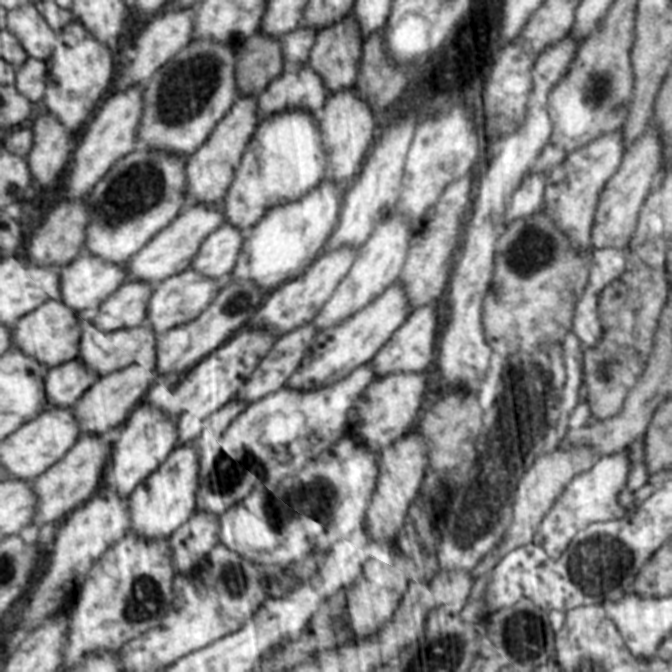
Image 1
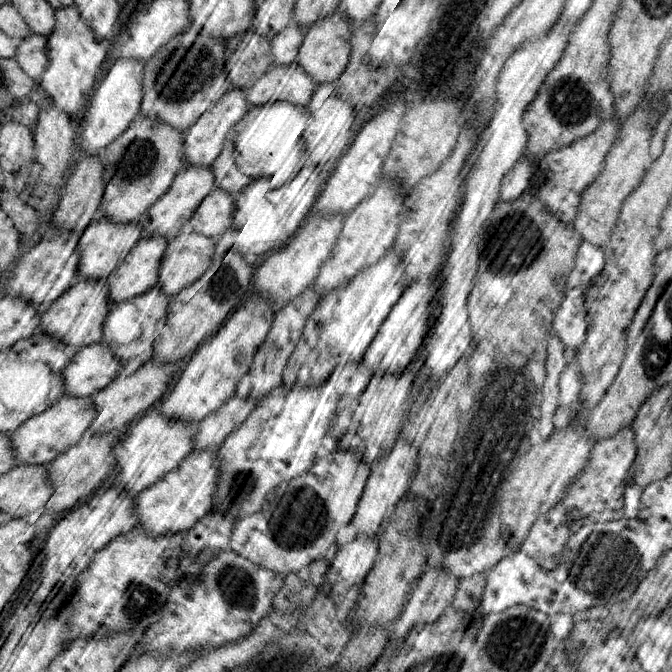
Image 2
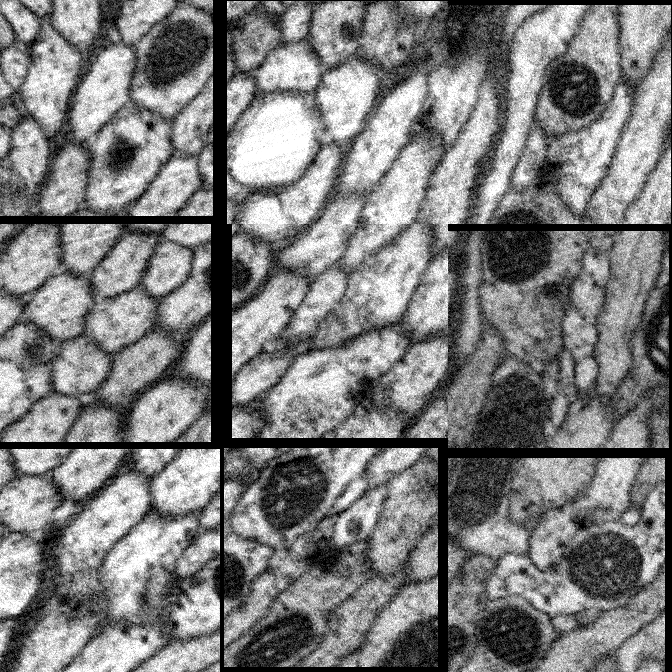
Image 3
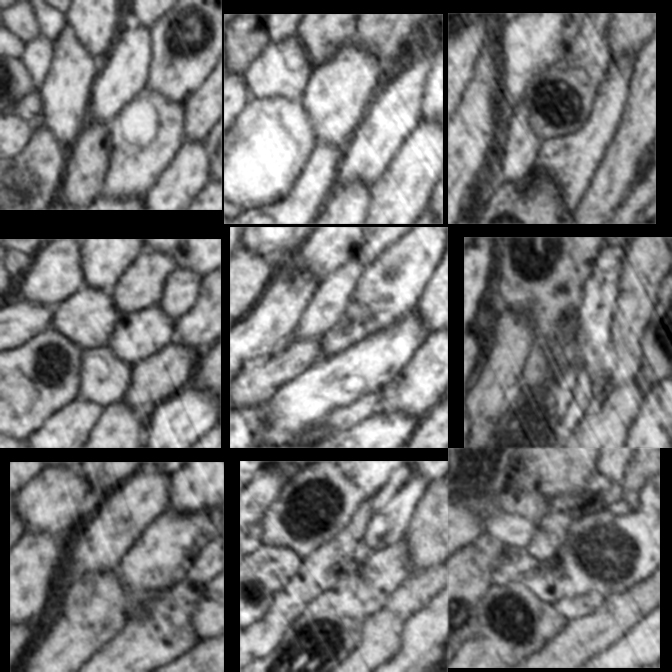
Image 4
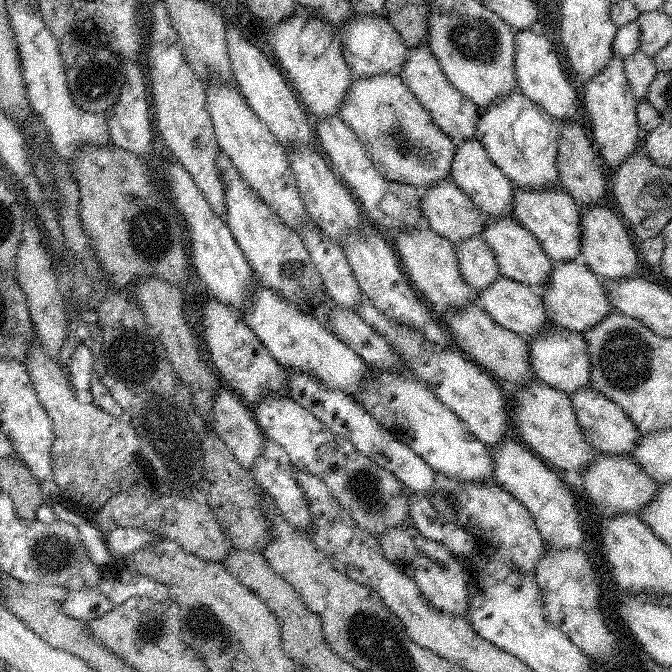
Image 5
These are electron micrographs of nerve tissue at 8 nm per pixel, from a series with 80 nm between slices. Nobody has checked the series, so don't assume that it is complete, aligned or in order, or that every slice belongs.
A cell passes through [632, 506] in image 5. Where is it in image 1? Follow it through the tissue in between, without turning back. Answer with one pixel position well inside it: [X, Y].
[5, 508]

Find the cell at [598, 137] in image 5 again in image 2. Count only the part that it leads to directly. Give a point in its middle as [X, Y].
[74, 52]

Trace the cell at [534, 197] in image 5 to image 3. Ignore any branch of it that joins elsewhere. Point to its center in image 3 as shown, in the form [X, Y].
[84, 238]

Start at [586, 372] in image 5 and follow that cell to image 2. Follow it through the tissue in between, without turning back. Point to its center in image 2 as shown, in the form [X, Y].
[93, 367]

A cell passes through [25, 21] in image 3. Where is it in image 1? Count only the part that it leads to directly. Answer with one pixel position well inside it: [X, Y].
[33, 35]

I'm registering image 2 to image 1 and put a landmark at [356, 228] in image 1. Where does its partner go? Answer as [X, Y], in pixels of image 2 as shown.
[333, 212]

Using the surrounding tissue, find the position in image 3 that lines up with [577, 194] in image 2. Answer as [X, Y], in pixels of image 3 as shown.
[582, 194]

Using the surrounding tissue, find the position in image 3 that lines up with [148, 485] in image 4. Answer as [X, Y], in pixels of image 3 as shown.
[138, 476]

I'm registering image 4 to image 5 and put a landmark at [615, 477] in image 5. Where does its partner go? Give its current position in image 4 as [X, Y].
[69, 479]

